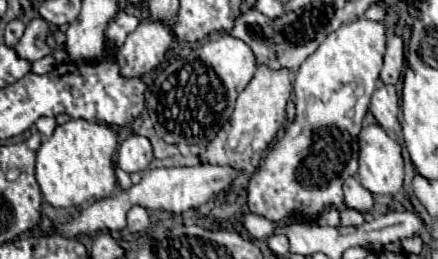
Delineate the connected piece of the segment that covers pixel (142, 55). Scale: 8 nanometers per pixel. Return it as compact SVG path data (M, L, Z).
M144 20L114 58L124 76L144 76L160 64L172 42L174 32L164 20Z

